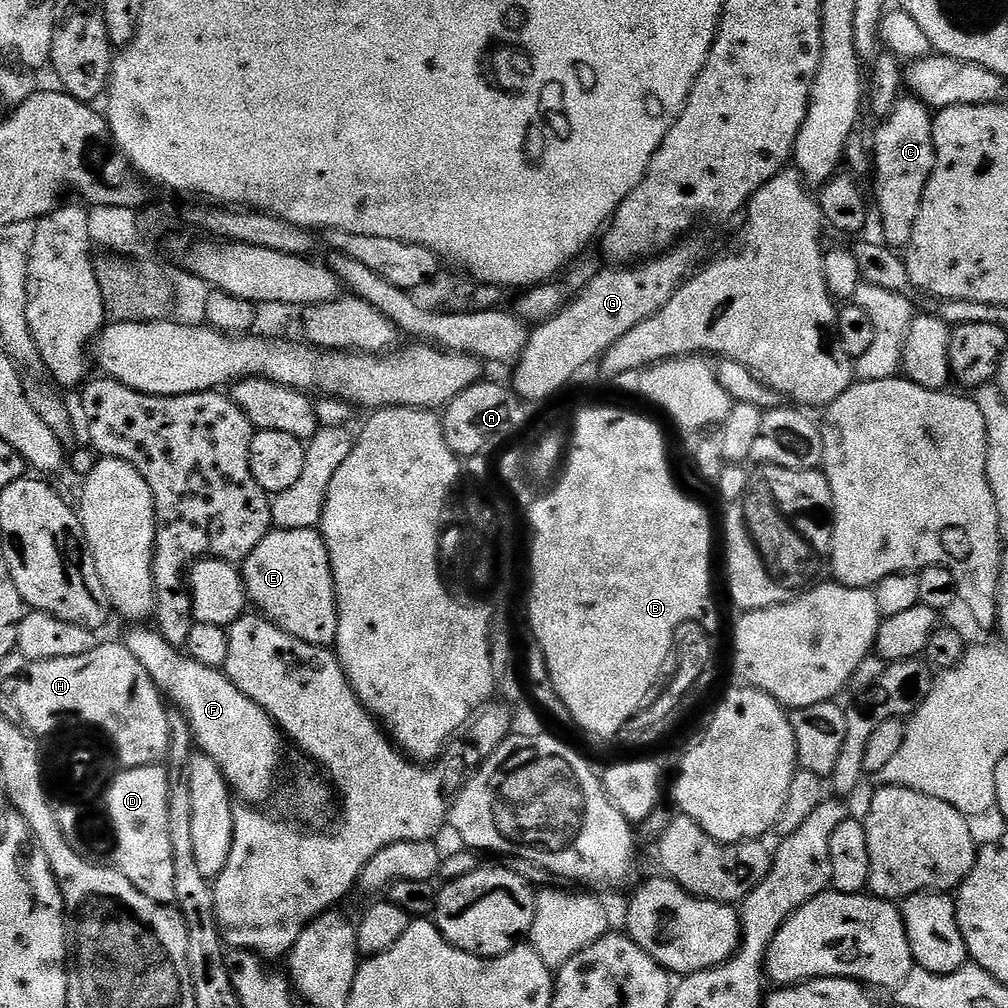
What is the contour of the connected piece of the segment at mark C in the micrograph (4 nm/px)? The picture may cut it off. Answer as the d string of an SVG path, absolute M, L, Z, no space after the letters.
M901 98L896 101L896 108L893 110L893 112L891 112L890 115L887 116L883 121L883 123L881 123L884 125L882 125L881 128L876 132L876 152L874 148L874 172L876 168L876 200L874 196L874 204L875 207L876 204L878 207L880 207L880 228L882 231L884 231L884 237L882 237L883 243L893 250L907 249L910 238L914 234L914 222L918 218L918 210L922 206L922 198L924 197L924 191L926 190L926 182L930 178L930 174L932 173L932 171L934 170L934 166L936 165L936 146L935 140L932 137L933 121L933 113L930 111L927 104L924 104L922 103L922 101L915 98Z

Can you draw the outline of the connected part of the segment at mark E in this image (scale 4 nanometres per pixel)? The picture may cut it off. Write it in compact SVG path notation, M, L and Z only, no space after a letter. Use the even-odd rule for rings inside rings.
M276 528L268 532L244 559L242 575L245 593L259 615L307 644L319 648L335 645L338 634L336 587L330 554L324 545L324 537L317 529Z

